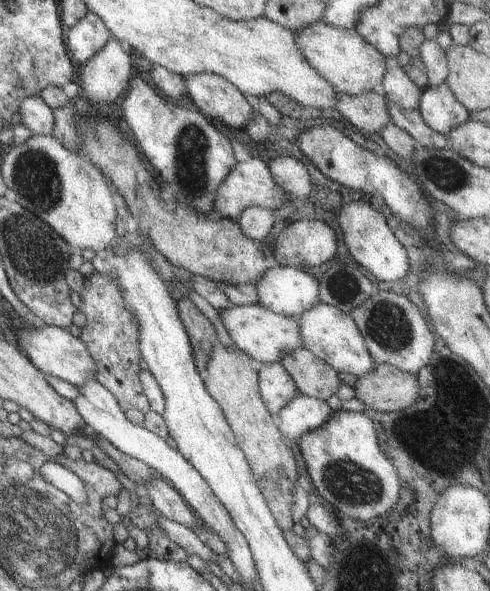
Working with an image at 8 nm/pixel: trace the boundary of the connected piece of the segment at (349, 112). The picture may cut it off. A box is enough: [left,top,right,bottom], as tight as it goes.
[334,90,391,135]

